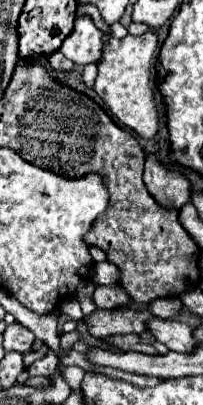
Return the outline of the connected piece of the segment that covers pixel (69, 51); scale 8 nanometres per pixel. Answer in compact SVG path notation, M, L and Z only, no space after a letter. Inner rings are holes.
M78 17L74 31L64 39L60 53L76 65L98 63L102 59L102 31L96 29L90 17Z

